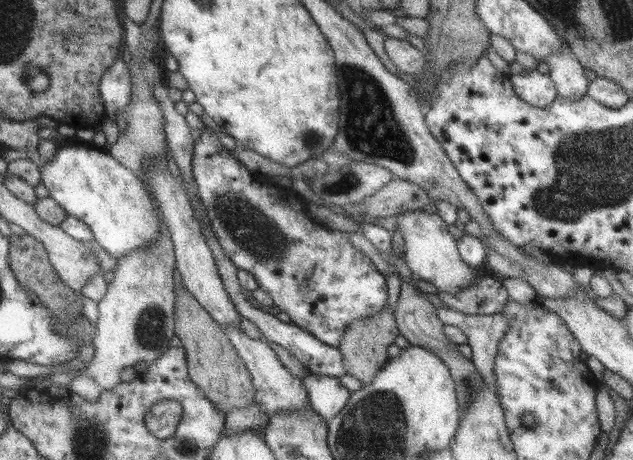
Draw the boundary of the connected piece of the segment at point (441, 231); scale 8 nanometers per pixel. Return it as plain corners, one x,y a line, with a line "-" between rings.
424,210
400,212
396,216
395,227
404,240
403,259
414,277
432,282
439,289
439,293
463,290
488,273
480,266
472,267
462,261
457,248
457,239
448,232
448,226
437,213

